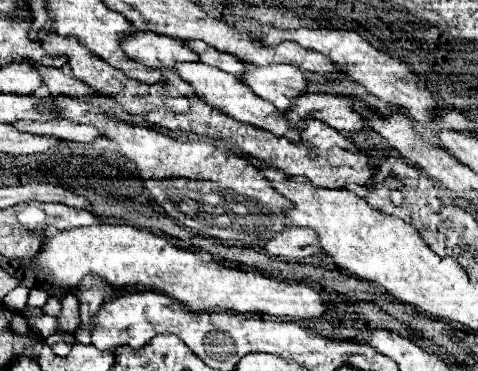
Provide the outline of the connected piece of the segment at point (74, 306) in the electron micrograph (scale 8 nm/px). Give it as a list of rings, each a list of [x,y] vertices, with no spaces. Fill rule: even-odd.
[[[67,294],[61,298],[63,302],[63,310],[57,316],[59,320],[59,328],[57,330],[67,330],[67,332],[75,332],[81,324],[79,320],[79,300],[73,294]]]

